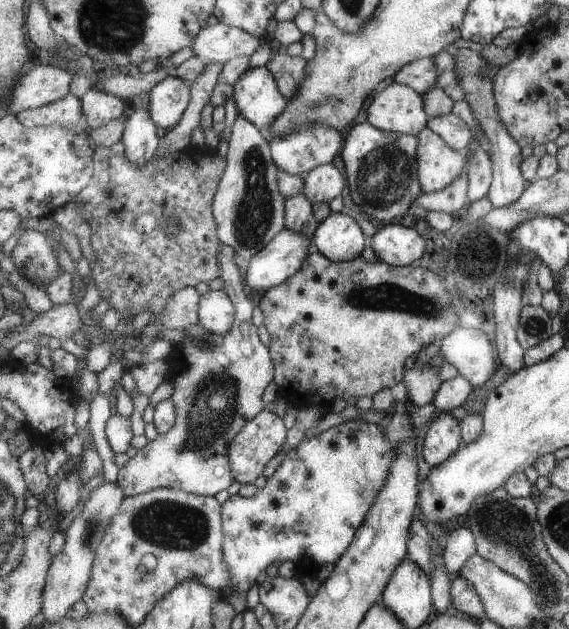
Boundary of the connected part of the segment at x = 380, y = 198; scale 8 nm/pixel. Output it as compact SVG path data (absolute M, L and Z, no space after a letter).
M368 120L352 127L344 140L342 158L351 197L366 218L387 224L413 210L414 202L422 193L419 145L418 136L384 131Z

